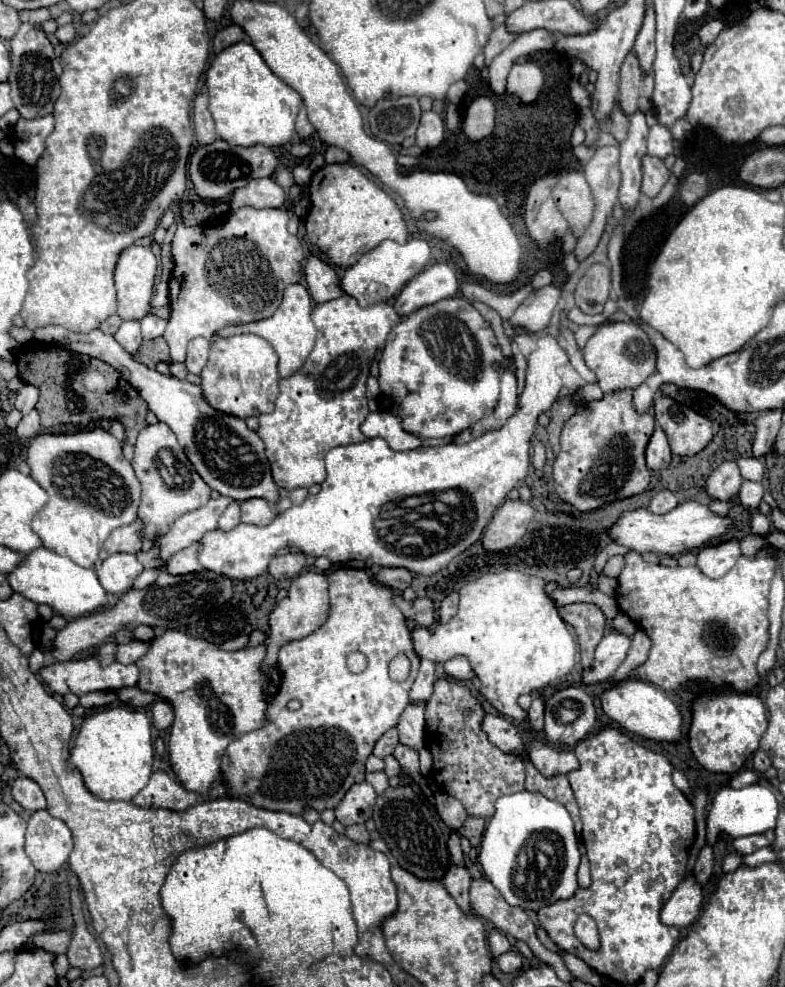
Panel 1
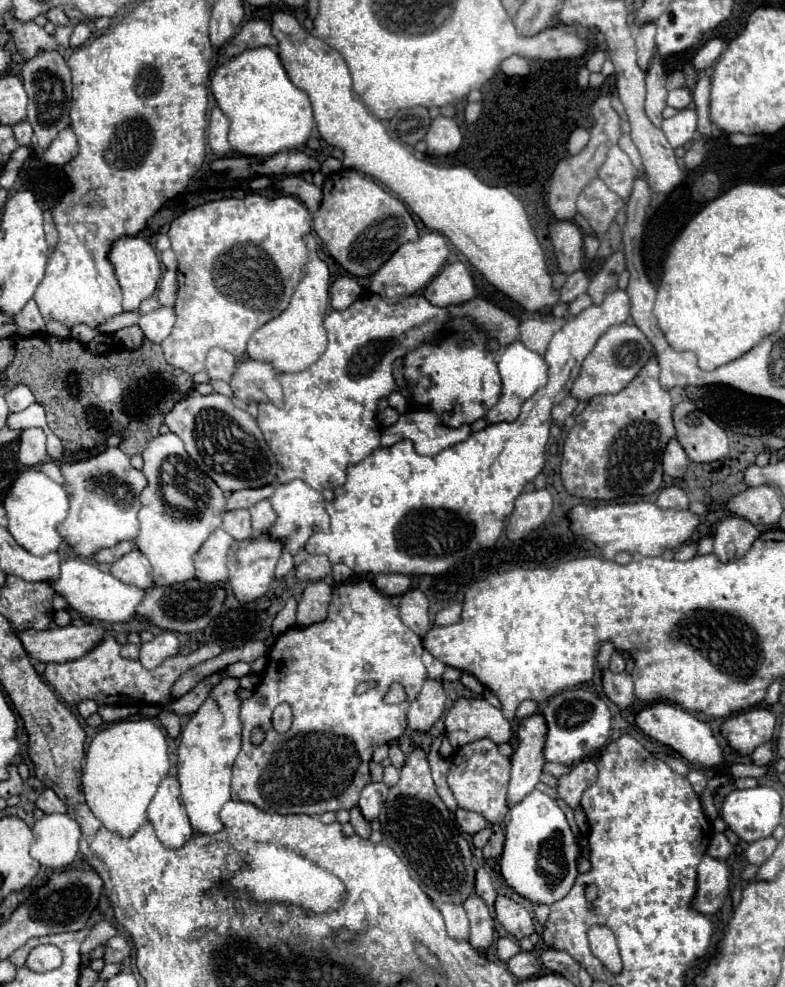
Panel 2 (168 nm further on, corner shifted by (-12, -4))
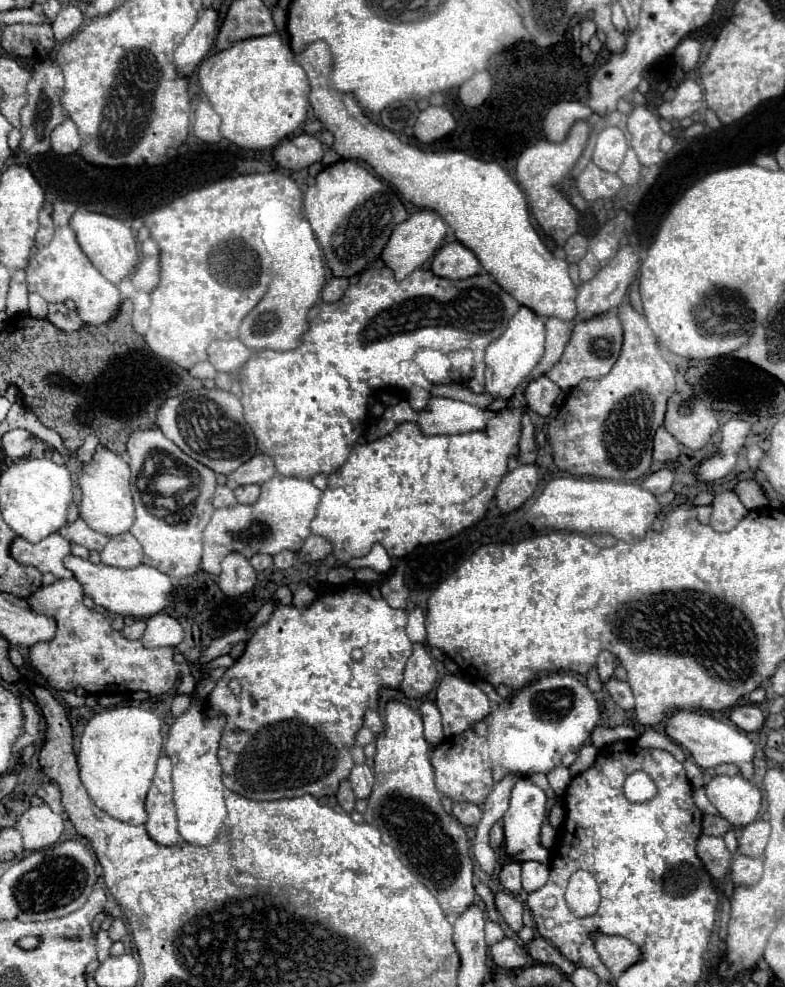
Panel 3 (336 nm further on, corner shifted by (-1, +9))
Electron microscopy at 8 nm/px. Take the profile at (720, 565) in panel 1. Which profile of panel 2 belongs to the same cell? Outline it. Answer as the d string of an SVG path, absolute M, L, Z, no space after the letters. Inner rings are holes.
M726 517L716 529L714 553L720 557L720 561L738 559L748 553L758 535L760 531L748 519Z

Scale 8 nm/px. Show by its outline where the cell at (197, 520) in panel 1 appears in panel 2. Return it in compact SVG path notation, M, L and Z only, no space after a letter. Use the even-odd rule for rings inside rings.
M274 483L268 485L268 487L258 487L258 489L242 489L242 491L234 491L230 497L228 497L228 503L226 503L226 509L248 509L252 507L254 503L262 501L262 499L268 499L272 493L274 493Z

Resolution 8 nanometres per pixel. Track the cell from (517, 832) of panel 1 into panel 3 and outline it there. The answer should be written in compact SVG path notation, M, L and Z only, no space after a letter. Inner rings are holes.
M521 776L511 792L509 810L503 816L503 830L505 830L505 852L513 862L539 862L549 864L551 850L541 844L541 826L547 816L547 796L545 792L535 786L527 776Z

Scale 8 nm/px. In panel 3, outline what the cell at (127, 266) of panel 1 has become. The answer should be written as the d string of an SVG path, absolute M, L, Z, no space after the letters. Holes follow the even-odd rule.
M77 210L71 218L71 228L77 234L77 240L83 248L83 252L89 256L89 260L95 264L95 268L113 284L119 284L123 278L127 278L139 264L139 254L137 254L137 244L133 230L117 218L89 212L89 210Z

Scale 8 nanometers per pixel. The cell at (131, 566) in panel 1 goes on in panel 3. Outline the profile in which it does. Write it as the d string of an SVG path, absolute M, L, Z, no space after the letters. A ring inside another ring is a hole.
M129 532L113 536L101 552L101 562L117 568L135 568L143 560L143 550L137 538Z

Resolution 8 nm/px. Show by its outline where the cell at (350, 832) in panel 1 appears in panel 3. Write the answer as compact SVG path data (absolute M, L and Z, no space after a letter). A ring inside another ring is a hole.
M343 780L341 786L339 786L337 802L339 802L341 808L343 808L345 812L349 812L349 814L355 810L355 796L353 796L353 790L351 790L351 786L349 786L347 780Z

